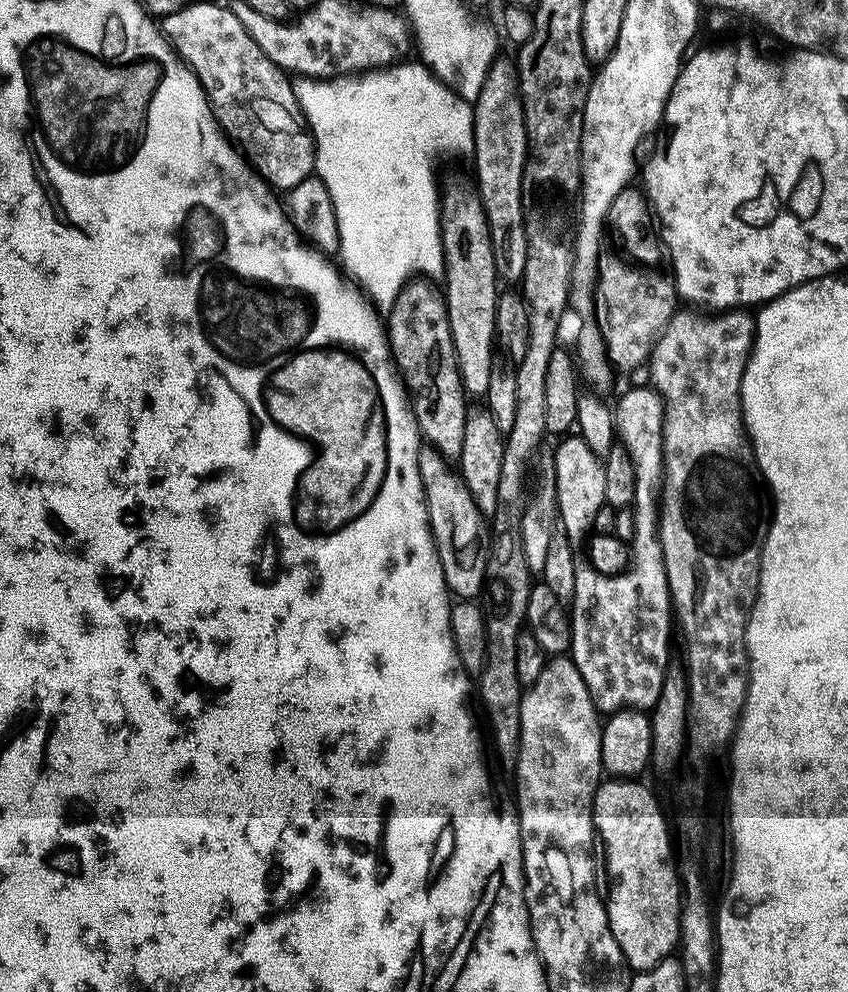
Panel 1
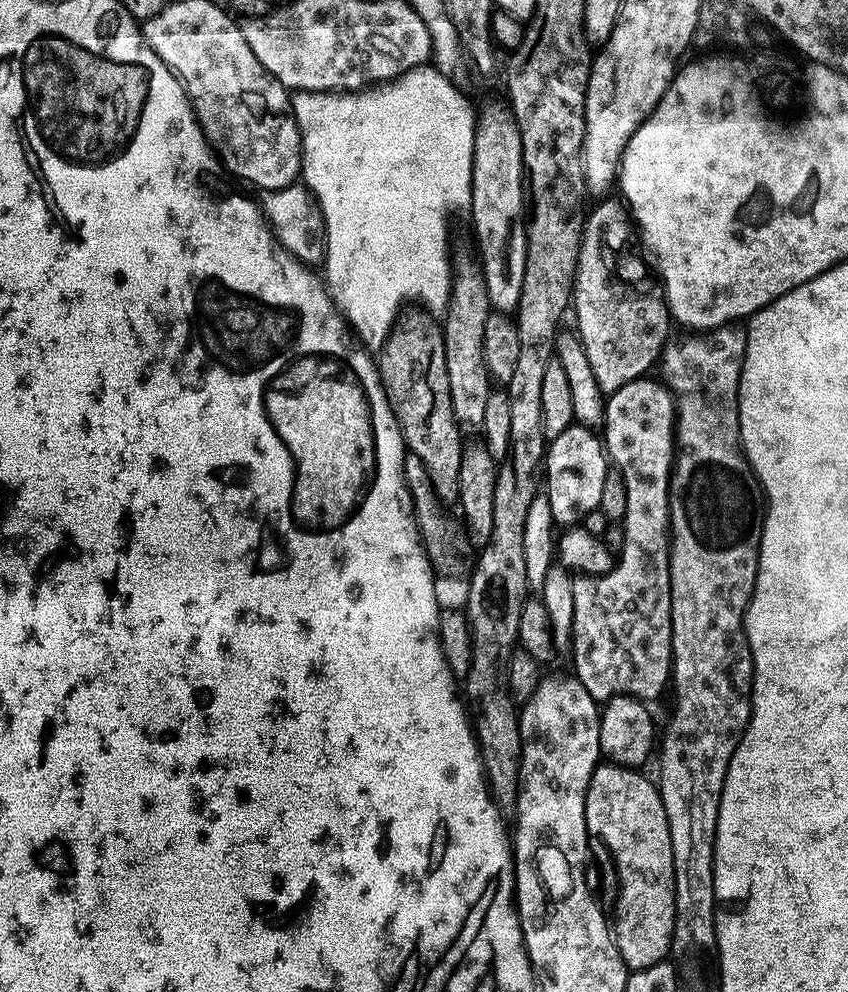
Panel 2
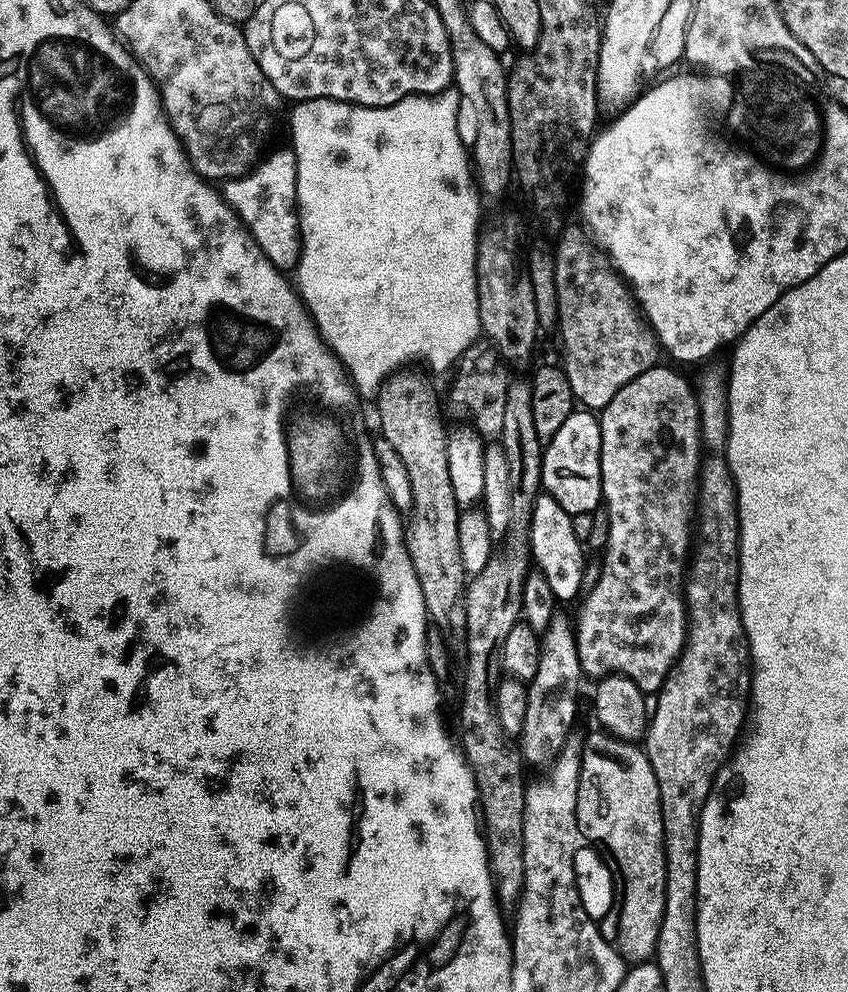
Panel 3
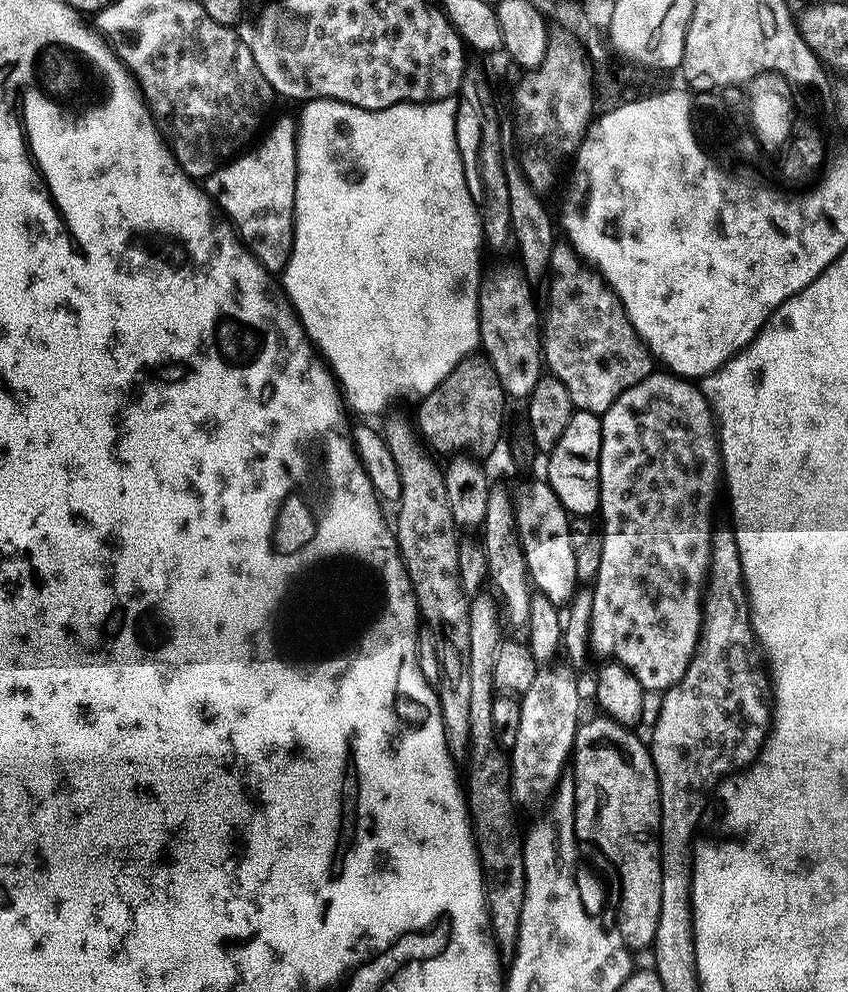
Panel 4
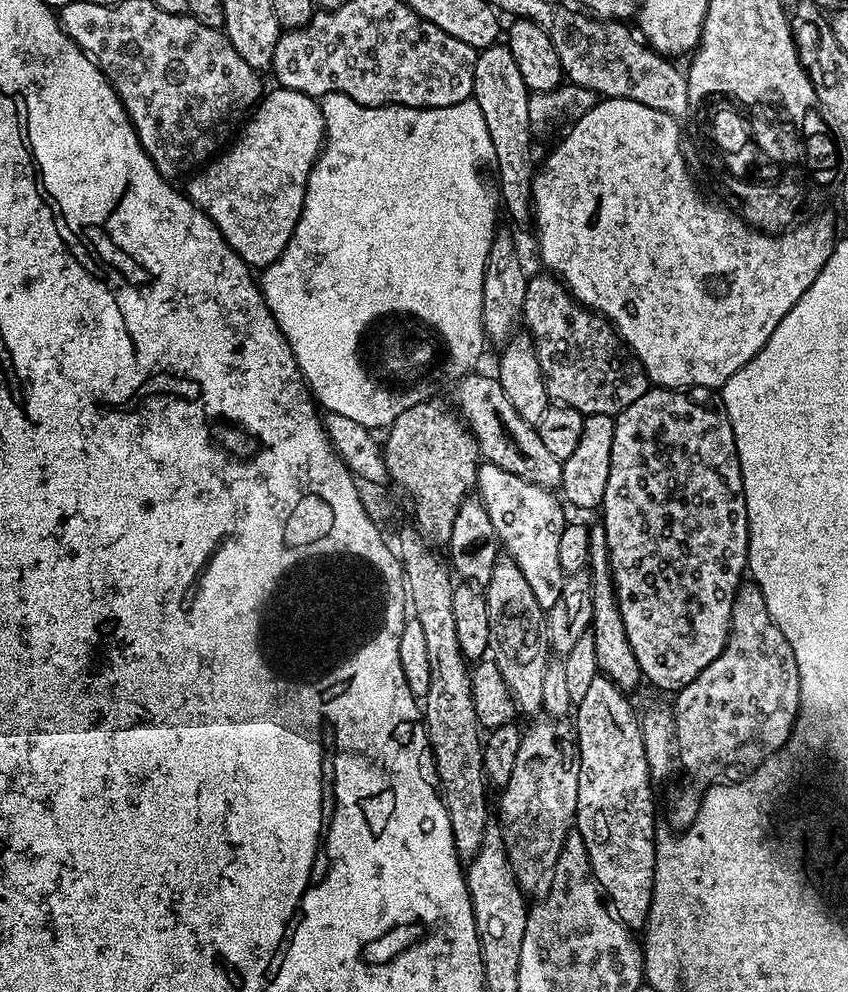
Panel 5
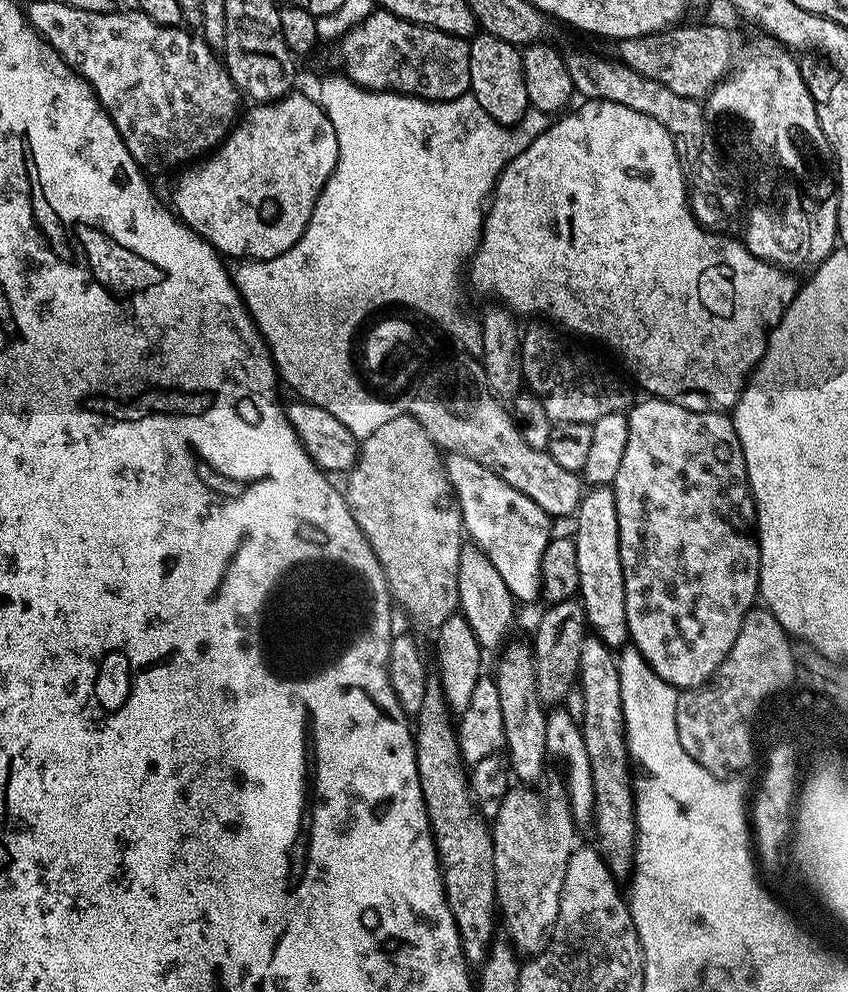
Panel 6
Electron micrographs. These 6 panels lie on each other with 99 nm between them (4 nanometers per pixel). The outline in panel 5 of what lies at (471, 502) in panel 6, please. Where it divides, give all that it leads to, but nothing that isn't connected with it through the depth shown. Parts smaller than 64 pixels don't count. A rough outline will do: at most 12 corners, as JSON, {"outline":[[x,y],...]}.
{"outline":[[487,462],[474,488],[538,606],[566,575],[561,497]]}

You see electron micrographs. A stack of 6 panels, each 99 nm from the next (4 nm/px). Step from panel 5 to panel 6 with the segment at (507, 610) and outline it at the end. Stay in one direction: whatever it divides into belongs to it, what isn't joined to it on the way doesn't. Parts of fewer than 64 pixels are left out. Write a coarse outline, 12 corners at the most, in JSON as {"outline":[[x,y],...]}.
{"outline":[[526,639],[494,671],[503,747],[520,782],[544,772],[546,705]]}

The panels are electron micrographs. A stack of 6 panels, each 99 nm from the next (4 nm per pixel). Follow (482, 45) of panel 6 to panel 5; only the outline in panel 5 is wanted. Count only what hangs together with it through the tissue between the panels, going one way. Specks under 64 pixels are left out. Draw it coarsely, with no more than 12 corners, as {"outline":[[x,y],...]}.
{"outline":[[507,43],[477,51],[471,99],[499,199],[533,219],[529,95]]}

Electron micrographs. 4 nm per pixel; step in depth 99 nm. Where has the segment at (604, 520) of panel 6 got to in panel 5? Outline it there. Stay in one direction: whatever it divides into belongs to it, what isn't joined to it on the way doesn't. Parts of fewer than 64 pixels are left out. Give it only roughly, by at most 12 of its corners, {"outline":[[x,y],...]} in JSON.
{"outline":[[593,523],[597,666],[626,694],[642,684],[612,581],[603,523]]}

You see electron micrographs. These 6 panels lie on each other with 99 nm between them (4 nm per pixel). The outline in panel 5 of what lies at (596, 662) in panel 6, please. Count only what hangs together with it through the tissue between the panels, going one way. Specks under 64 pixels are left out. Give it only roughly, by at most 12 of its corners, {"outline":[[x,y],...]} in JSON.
{"outline":[[599,674],[574,708],[575,831],[611,911],[648,922],[658,855],[638,712]]}

